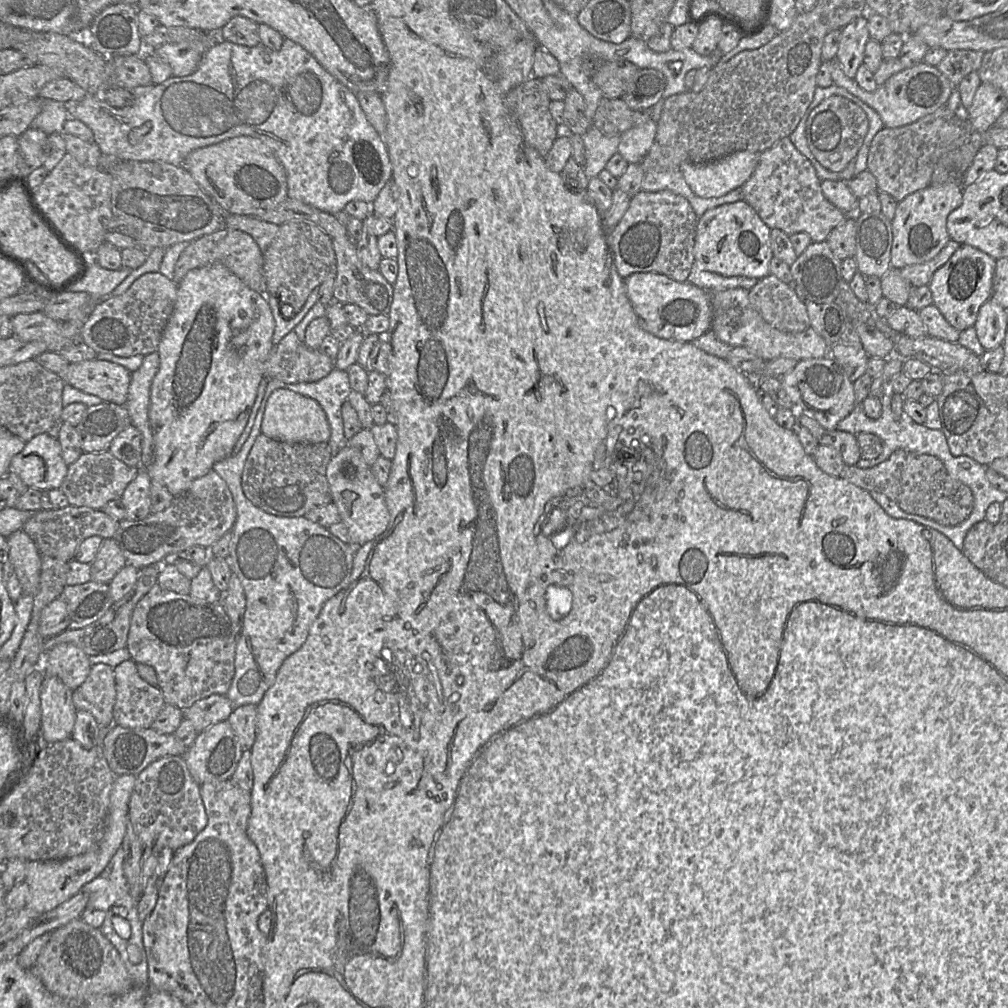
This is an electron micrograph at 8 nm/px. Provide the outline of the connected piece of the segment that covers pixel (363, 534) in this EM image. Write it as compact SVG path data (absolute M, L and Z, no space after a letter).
M346 445L332 456L327 465L326 478L332 502L337 506L341 521L346 524L349 536L356 546L374 540L388 529L390 513L384 488L378 483L358 449Z

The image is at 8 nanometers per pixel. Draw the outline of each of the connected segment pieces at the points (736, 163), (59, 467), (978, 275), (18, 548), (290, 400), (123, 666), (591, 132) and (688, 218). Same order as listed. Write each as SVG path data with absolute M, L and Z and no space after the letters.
M737 151L708 163L683 163L679 169L697 196L715 198L740 188L754 172L760 154Z
M42 433L11 459L8 472L17 474L28 488L48 491L60 488L67 470L58 439Z
M961 245L950 259L933 274L928 284L933 305L938 308L949 324L958 331L962 332L967 328L974 327L980 307L991 298L995 265L996 260L981 250L969 245Z
M17 530L7 538L9 560L14 567L24 594L34 596L39 588L41 554L24 530Z
M277 389L270 395L264 410L261 433L286 443L328 442L331 435L327 416L319 403L287 389Z
M131 659L116 666L114 676L114 724L125 728L150 728L165 705L160 689L141 678Z
M592 125L581 136L585 152L583 170L588 178L598 176L601 170L606 168L608 160L618 152L620 134L607 136Z
M640 190L631 197L629 207L619 223L607 231L608 243L619 275L625 279L636 272L657 272L675 281L685 282L695 261L694 242L698 219L691 204L683 196L669 190Z

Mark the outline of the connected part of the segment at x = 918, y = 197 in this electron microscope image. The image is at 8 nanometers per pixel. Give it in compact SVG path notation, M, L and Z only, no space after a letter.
M960 183L929 185L898 202L895 216L891 220L893 240L890 263L893 268L901 270L909 265L926 263L943 249L950 240L946 220L962 204L962 190Z

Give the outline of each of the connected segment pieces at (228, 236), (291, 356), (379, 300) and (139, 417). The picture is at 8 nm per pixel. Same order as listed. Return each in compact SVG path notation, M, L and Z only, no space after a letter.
M234 229L218 230L190 241L175 264L173 281L179 284L190 270L214 263L221 263L226 266L250 289L260 294L266 294L263 252L249 234Z
M302 341L294 351L282 352L273 346L263 366L264 378L284 383L316 382L326 377L335 361L318 349L307 347Z
M332 239L336 256L336 277L333 288L333 301L342 304L356 304L369 315L388 315L393 301L393 285L379 272L367 267L360 259L356 244L350 239Z
M158 352L147 354L141 366L131 372L126 409L131 425L142 434L142 468L153 461L153 434L148 419L150 387L160 364Z

